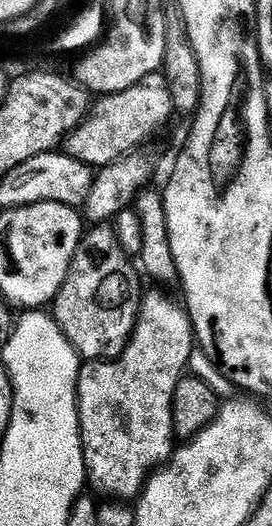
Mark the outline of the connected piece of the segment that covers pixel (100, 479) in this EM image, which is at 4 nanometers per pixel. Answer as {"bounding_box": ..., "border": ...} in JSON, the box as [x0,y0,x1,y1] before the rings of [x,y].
{"bounding_box":[77,291,196,501],"border":[[[150,291],[141,296],[134,332],[121,355],[113,361],[86,361],[81,364],[77,403],[82,452],[89,486],[94,486],[93,490],[99,496],[106,495],[102,497],[114,501],[137,500],[152,472],[169,463],[170,456],[176,450],[173,391],[184,376],[193,351],[196,351],[194,327],[185,306],[181,302],[173,303],[158,291]]]}

